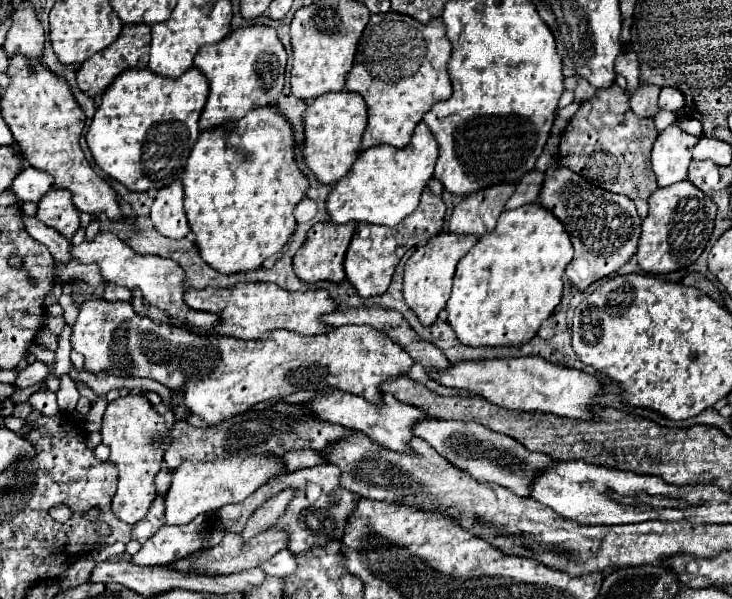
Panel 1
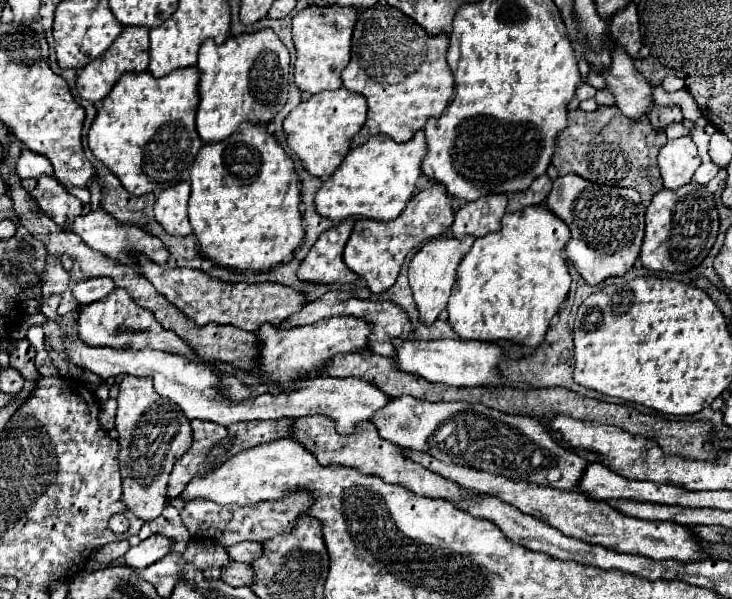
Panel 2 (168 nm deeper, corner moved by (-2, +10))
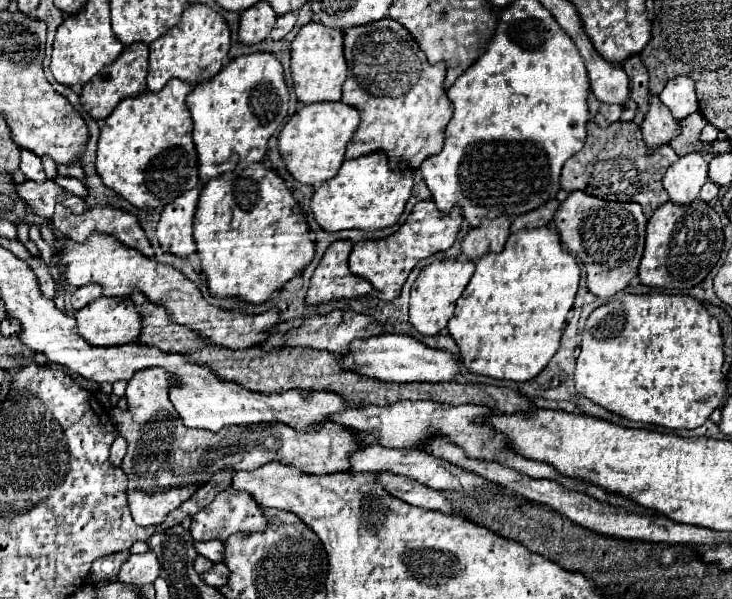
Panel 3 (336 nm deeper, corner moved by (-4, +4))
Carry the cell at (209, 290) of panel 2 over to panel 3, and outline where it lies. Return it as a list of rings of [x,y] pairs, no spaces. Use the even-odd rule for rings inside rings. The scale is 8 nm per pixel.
[[[94,233],[86,243],[58,241],[58,245],[60,245],[58,255],[60,255],[62,273],[70,285],[82,287],[88,283],[100,283],[106,297],[128,295],[136,287],[146,297],[150,297],[152,303],[164,305],[174,323],[180,323],[188,329],[198,331],[200,335],[204,335],[206,339],[210,339],[216,345],[234,347],[234,349],[246,349],[246,347],[260,345],[270,335],[272,327],[276,327],[280,323],[278,309],[270,309],[270,311],[258,313],[258,315],[248,315],[248,313],[242,313],[236,309],[220,309],[220,307],[210,305],[202,297],[200,289],[186,275],[182,275],[180,271],[176,271],[170,265],[158,263],[158,261],[142,255],[140,251],[134,251],[132,247],[118,243],[118,239],[114,239],[110,235]]]

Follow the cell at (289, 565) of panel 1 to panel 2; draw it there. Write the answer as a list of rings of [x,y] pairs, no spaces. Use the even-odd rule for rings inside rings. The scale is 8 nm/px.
[[[242,541],[242,543],[230,545],[226,549],[228,549],[228,557],[232,557],[232,561],[242,561],[242,563],[252,563],[262,553],[260,543],[256,543],[256,541]]]

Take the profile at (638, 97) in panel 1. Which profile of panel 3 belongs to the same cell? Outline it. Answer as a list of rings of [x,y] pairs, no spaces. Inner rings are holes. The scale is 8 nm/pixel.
[[[698,111],[688,115],[686,119],[678,121],[678,135],[670,139],[670,147],[676,151],[676,155],[684,155],[684,153],[692,153],[692,151],[704,153],[706,143],[698,141],[698,135],[704,125],[706,125],[706,119],[702,119],[702,115]]]

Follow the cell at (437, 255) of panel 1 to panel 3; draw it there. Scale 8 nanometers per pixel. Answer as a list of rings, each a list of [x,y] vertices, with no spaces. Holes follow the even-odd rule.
[[[466,257],[436,259],[424,269],[420,269],[420,275],[416,277],[410,293],[410,323],[414,325],[416,331],[420,331],[422,335],[436,335],[448,325],[456,301],[462,295],[464,287],[468,285],[470,277],[474,275],[474,269],[476,269],[474,261]]]

